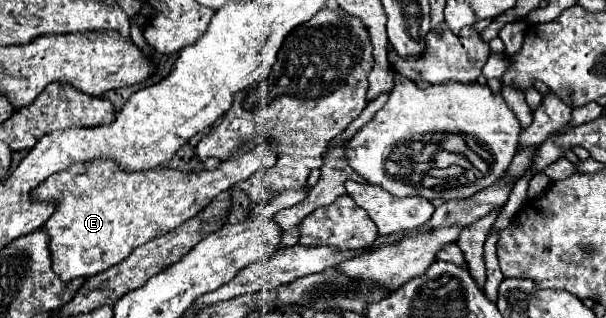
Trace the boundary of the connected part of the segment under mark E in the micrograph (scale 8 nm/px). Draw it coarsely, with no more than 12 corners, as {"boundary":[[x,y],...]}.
{"boundary":[[259,143],[217,171],[73,165],[31,193],[51,269],[89,279],[273,167]]}

